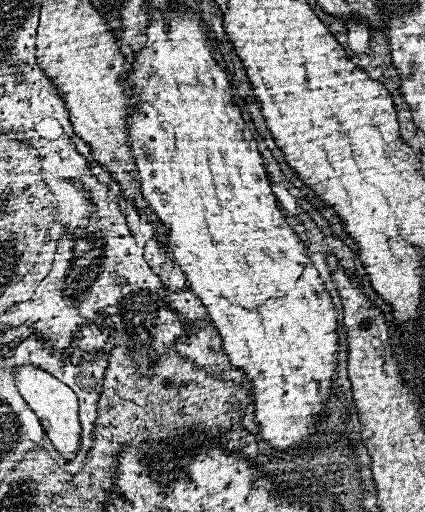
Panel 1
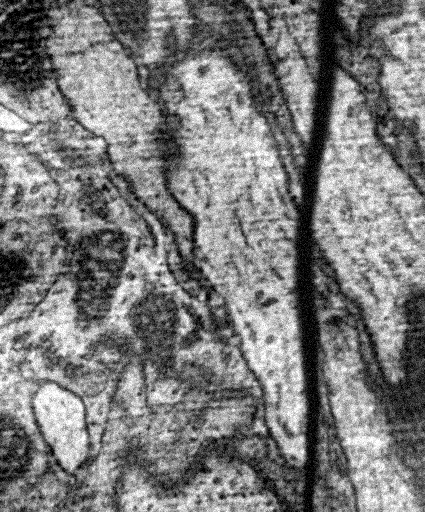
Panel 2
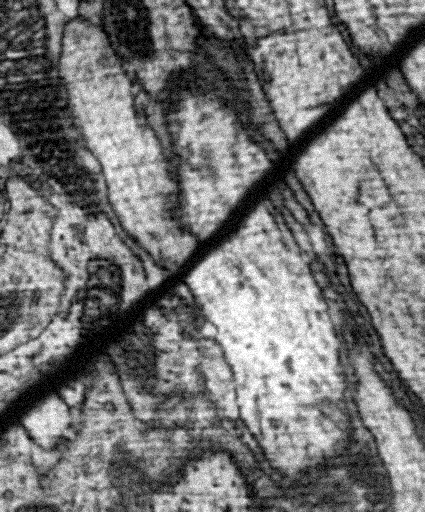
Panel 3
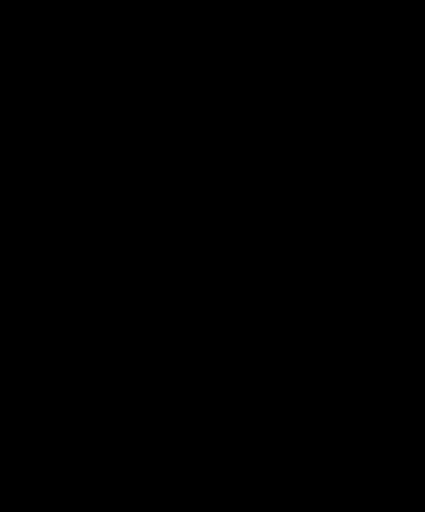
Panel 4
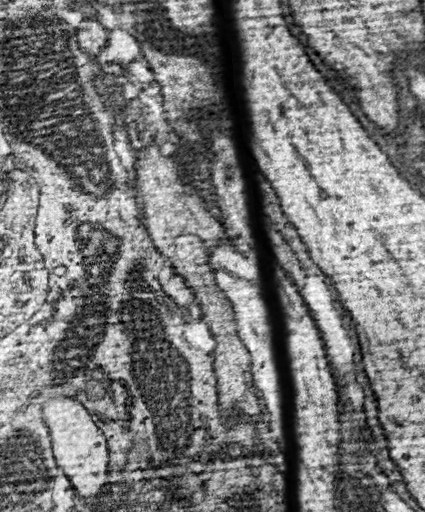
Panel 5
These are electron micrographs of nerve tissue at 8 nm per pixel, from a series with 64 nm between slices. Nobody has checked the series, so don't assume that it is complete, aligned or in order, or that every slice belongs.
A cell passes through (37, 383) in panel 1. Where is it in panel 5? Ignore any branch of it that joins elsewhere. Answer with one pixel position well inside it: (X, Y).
(81, 450)

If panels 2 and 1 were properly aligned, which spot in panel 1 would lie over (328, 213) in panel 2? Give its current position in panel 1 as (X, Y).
(358, 212)

